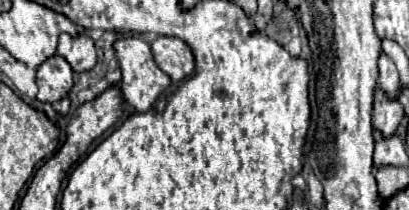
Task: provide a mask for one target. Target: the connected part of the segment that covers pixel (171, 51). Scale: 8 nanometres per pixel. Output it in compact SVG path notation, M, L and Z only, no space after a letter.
M157 36L151 42L151 50L157 66L171 76L173 82L187 78L195 68L195 58L191 48L173 36Z

